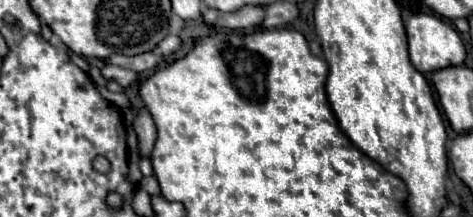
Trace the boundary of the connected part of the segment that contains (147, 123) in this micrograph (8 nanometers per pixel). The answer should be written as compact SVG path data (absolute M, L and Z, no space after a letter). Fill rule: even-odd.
M141 107L139 115L135 119L135 131L137 131L137 137L139 137L141 157L149 157L151 151L153 151L155 139L157 139L157 129L155 129L151 113L145 107Z

